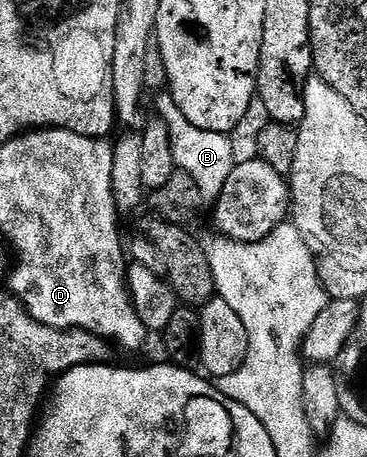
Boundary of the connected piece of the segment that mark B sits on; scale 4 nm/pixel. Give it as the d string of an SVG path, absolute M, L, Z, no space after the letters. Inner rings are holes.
M162 91L158 94L154 105L168 129L166 139L168 147L170 143L170 153L174 161L173 166L192 177L197 188L200 189L203 202L213 203L223 192L224 185L227 183L228 177L231 176L236 162L232 143L229 140L230 137L223 132L206 131L192 125L184 117L184 113L180 112L179 105L176 104L175 98L168 91Z

